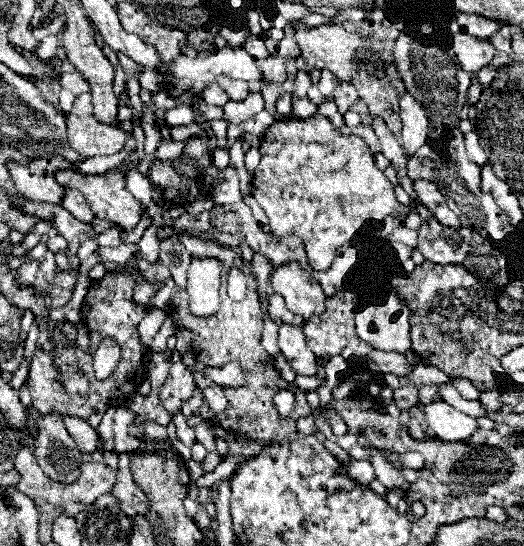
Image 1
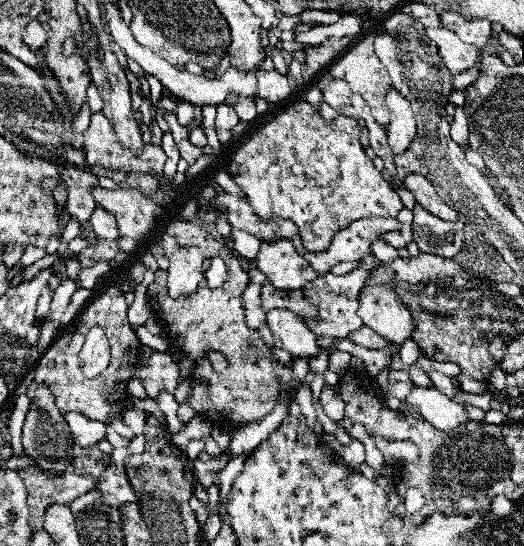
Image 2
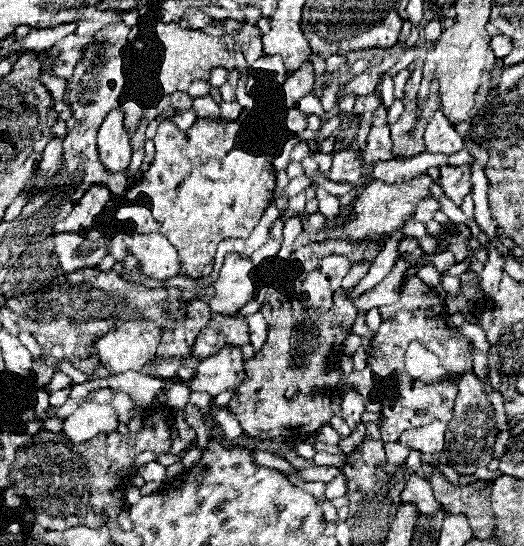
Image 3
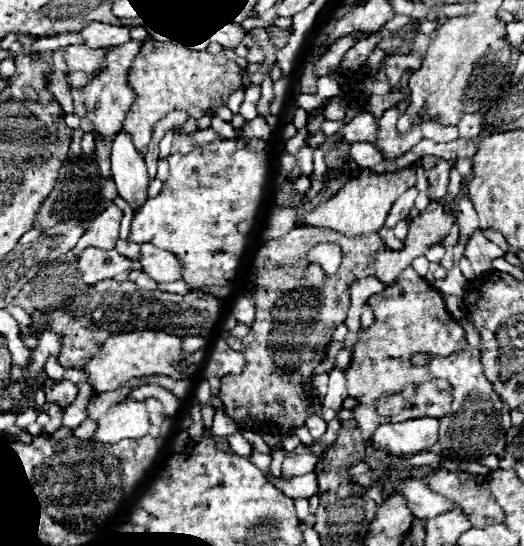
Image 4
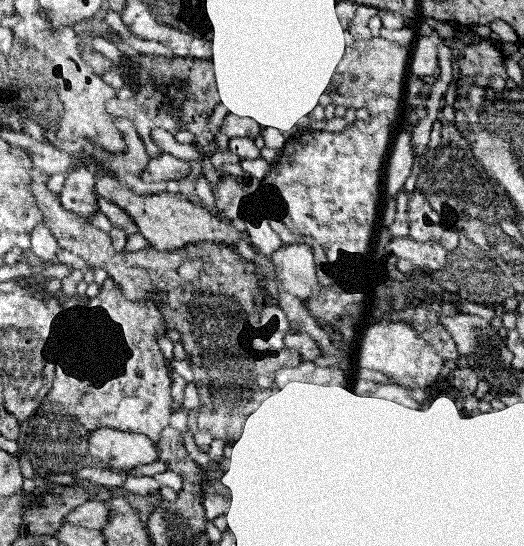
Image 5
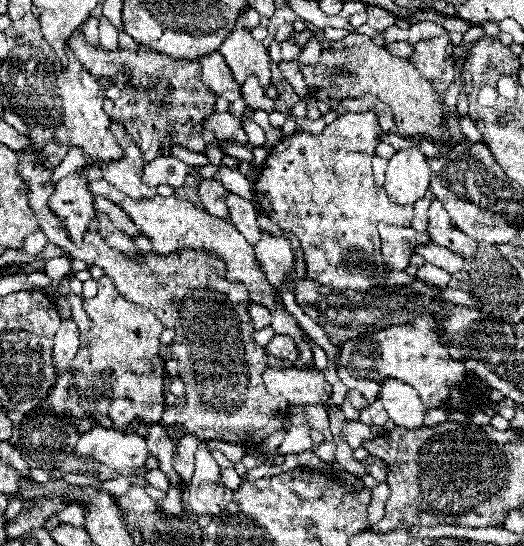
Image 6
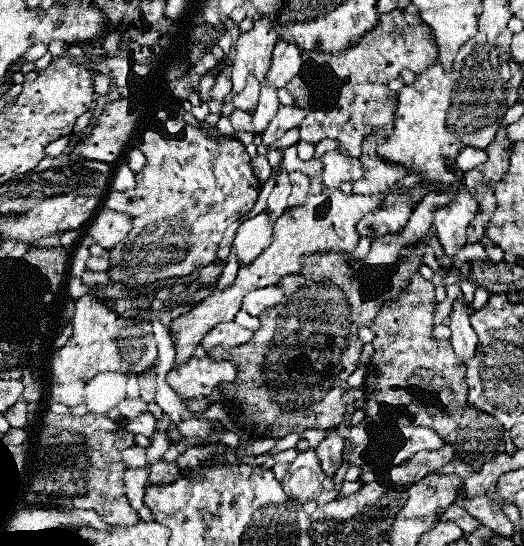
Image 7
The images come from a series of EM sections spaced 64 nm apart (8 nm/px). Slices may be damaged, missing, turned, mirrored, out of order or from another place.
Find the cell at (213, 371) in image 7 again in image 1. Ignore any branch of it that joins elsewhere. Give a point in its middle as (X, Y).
(293, 341)

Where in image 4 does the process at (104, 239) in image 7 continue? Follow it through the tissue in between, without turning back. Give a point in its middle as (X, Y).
(164, 266)

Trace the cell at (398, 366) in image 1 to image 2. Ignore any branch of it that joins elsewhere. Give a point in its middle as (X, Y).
(366, 337)

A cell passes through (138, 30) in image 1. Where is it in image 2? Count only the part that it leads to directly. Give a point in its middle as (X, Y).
(172, 6)

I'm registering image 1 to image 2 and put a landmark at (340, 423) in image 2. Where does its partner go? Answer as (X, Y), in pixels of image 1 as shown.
(344, 439)

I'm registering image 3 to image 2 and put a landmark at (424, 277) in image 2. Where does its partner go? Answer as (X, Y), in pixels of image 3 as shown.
(94, 290)

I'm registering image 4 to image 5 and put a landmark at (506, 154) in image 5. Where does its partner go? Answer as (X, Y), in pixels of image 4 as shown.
(22, 169)

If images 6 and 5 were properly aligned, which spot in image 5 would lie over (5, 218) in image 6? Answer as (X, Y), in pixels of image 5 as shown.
(12, 219)

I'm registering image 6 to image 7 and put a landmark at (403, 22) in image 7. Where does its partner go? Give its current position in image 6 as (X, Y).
(101, 29)

